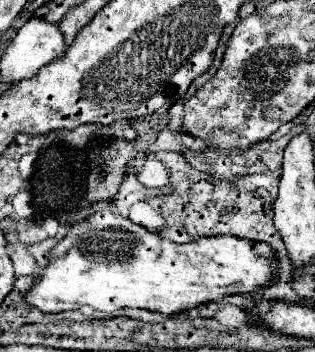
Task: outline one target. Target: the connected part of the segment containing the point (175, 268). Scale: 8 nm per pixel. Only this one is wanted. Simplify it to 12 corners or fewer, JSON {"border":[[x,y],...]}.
{"border":[[75,224],[29,290],[41,312],[171,316],[277,278],[265,242],[175,244]]}

